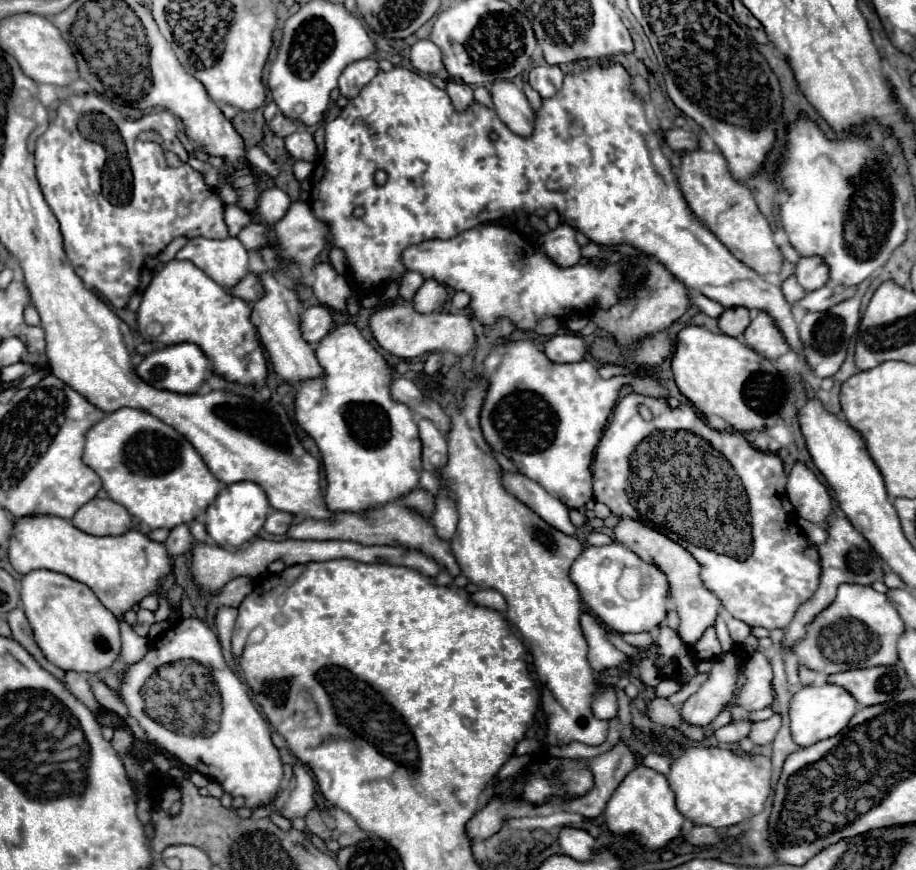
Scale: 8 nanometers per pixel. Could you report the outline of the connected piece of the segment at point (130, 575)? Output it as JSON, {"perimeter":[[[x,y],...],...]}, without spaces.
{"perimeter":[[[28,516],[16,520],[8,558],[18,574],[52,570],[86,584],[118,618],[144,596],[156,594],[158,586],[164,584],[172,570],[172,560],[166,546],[150,540],[140,530],[130,530],[122,536],[90,536],[78,530],[72,522],[56,516]]]}

